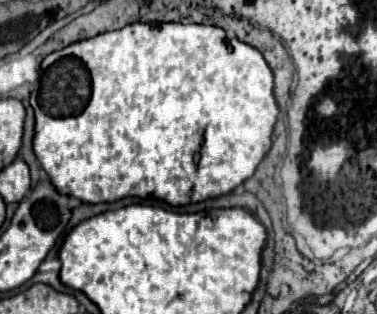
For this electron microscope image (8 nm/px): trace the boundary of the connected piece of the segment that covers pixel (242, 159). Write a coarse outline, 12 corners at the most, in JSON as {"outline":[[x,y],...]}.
{"outline":[[128,24],[42,60],[58,192],[186,206],[280,114],[260,50]]}

